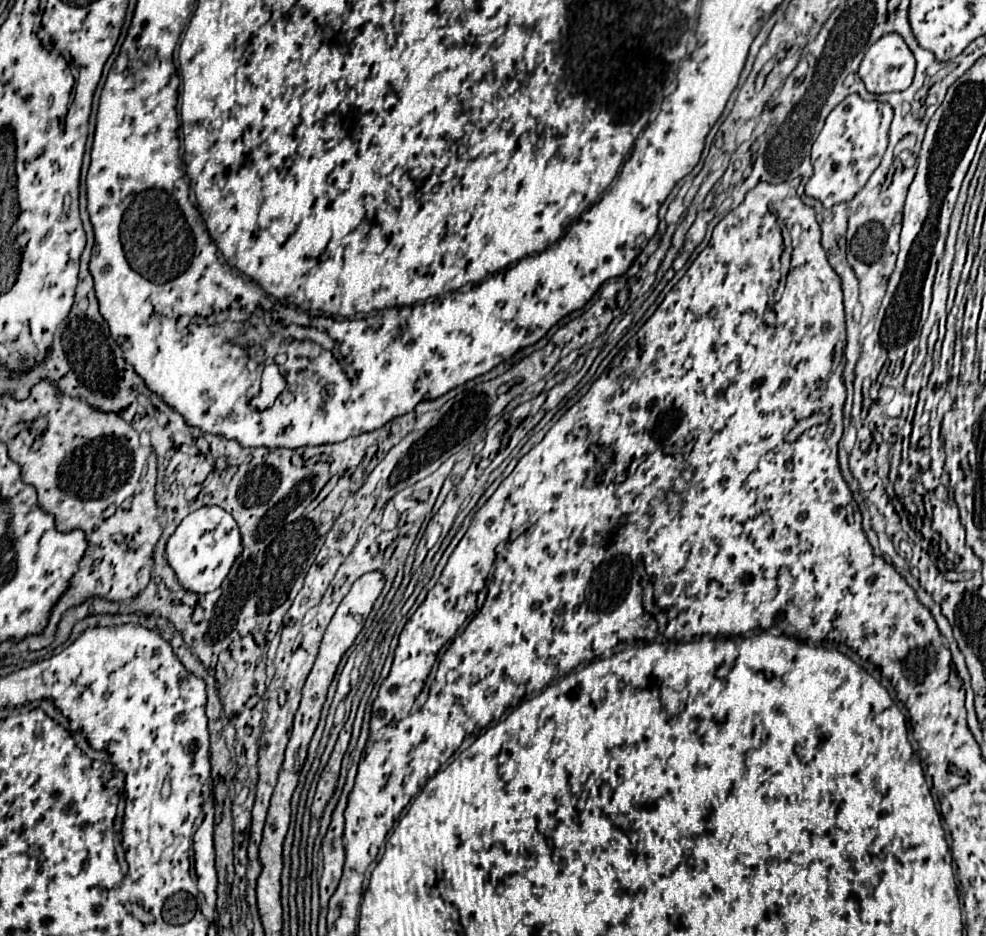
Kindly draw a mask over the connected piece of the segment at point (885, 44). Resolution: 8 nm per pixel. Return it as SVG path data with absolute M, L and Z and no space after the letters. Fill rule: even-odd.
M886 34L870 46L862 64L860 78L872 94L906 90L914 76L914 56L898 34Z

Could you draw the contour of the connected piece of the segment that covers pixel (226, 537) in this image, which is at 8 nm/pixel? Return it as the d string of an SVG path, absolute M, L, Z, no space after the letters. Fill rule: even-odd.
M203 506L190 512L166 544L166 558L176 572L180 584L198 594L216 590L232 568L234 560L242 554L242 538L236 520L219 506Z

